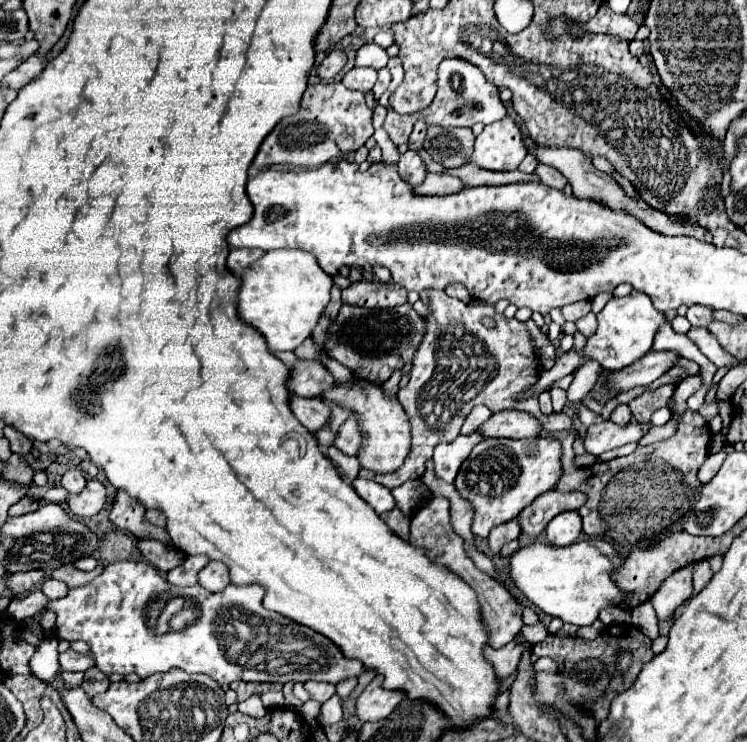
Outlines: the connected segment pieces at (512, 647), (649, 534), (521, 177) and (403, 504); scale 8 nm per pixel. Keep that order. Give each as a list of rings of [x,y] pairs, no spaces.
[[[511,641],[501,649],[493,649],[491,645],[487,645],[487,647],[483,647],[483,653],[485,653],[485,659],[493,665],[497,677],[505,679],[505,677],[509,677],[517,671],[519,655],[523,653],[523,649],[525,649],[525,645],[519,645],[517,641]]]
[[[687,411],[677,433],[653,445],[645,445],[627,457],[615,457],[611,461],[597,461],[591,467],[575,467],[573,442],[575,435],[562,431],[553,435],[546,430],[541,437],[555,437],[563,443],[563,467],[565,475],[557,483],[559,491],[579,489],[587,493],[587,503],[579,507],[583,519],[583,531],[593,537],[609,537],[609,541],[635,547],[643,541],[651,541],[671,529],[677,521],[685,519],[701,495],[703,483],[697,479],[699,467],[709,457],[711,431],[705,419],[697,411]]]
[[[467,163],[465,167],[459,169],[447,169],[449,175],[457,175],[467,187],[473,185],[507,185],[507,183],[523,183],[523,181],[539,181],[535,173],[525,175],[519,169],[509,171],[509,173],[499,173],[499,171],[487,171],[479,169],[475,163]]]
[[[409,481],[409,483],[403,483],[401,487],[393,489],[391,491],[395,501],[397,501],[397,507],[407,515],[407,517],[413,517],[421,507],[425,507],[431,499],[431,491],[425,483],[421,481]]]

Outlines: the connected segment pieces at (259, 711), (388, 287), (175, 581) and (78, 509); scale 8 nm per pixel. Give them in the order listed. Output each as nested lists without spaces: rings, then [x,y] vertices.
[[[253,693],[249,699],[241,701],[241,703],[239,703],[239,711],[241,711],[241,713],[247,713],[247,715],[251,715],[251,717],[263,717],[263,715],[267,713],[267,709],[265,709],[259,693]]]
[[[359,281],[343,289],[343,303],[371,309],[391,309],[407,301],[407,291],[397,283]]]
[[[187,555],[179,567],[175,567],[167,573],[167,581],[171,585],[179,585],[179,587],[195,585],[197,583],[197,571],[201,571],[207,563],[209,563],[209,559],[205,555],[195,555],[195,557]]]
[[[89,479],[85,491],[81,491],[79,495],[69,495],[67,497],[69,509],[79,517],[97,515],[99,511],[103,511],[105,501],[107,501],[107,489],[97,479]]]

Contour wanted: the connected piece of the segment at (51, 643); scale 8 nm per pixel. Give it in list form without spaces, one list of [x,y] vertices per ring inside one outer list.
[[[45,637],[33,655],[33,675],[43,681],[53,681],[61,669],[57,663],[57,637]]]

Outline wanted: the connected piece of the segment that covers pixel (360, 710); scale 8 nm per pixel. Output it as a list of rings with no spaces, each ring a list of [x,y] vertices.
[[[377,675],[357,697],[357,717],[361,723],[385,719],[405,699],[405,691],[385,691],[381,683],[383,677]]]

